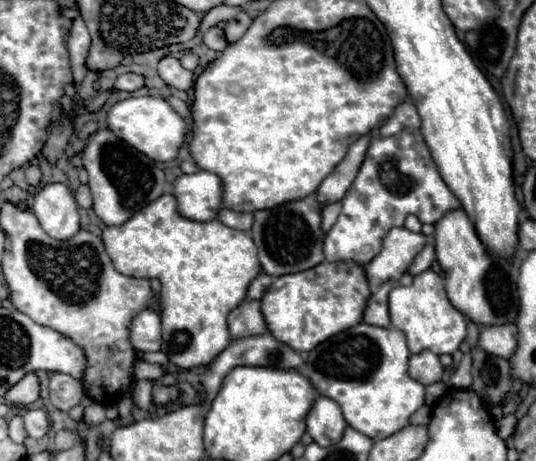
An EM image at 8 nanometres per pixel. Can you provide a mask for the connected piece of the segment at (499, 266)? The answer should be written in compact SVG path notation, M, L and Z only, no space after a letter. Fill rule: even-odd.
M463 210L449 212L435 224L435 252L445 272L445 290L451 304L479 326L513 324L519 314L517 278L509 260L493 256L477 236Z

